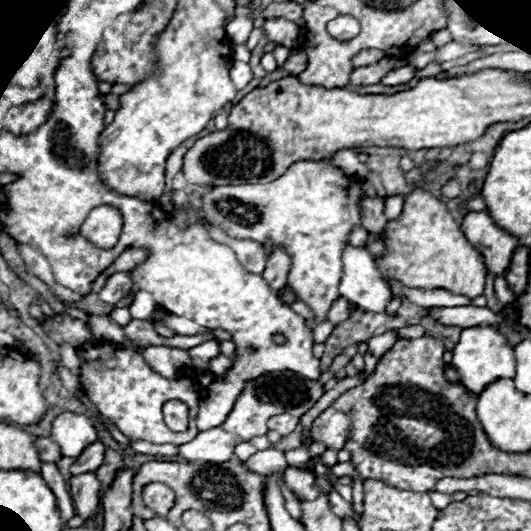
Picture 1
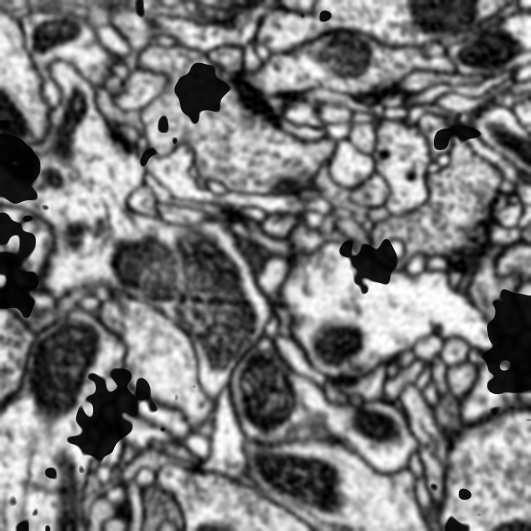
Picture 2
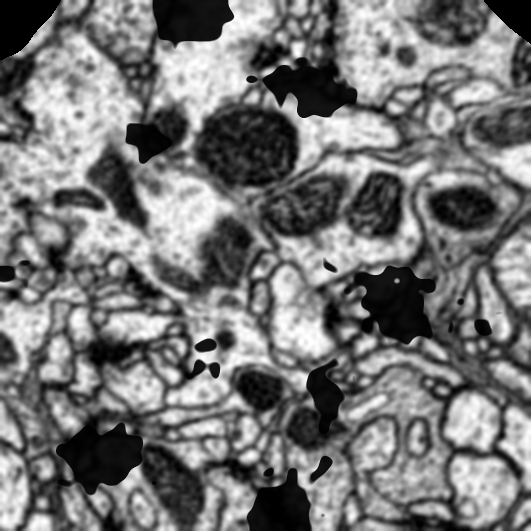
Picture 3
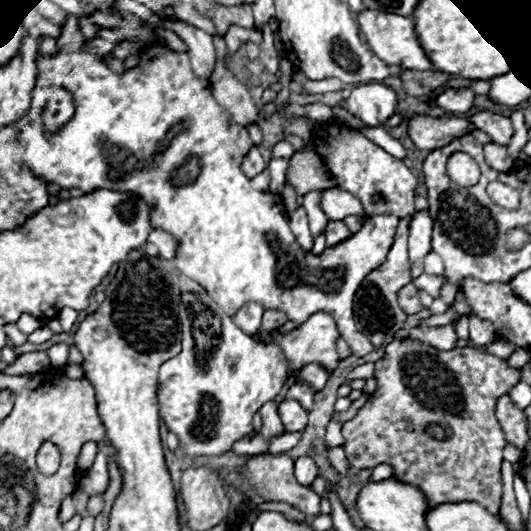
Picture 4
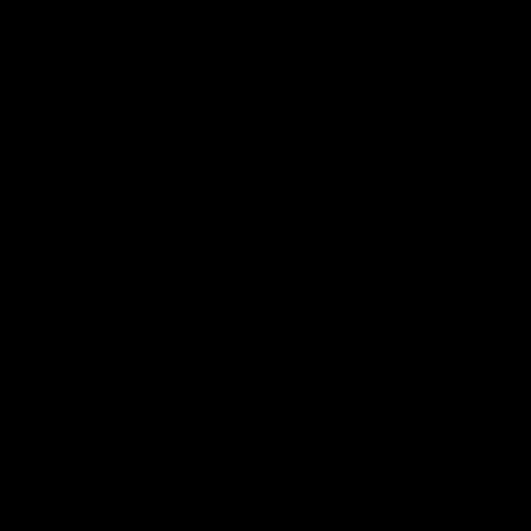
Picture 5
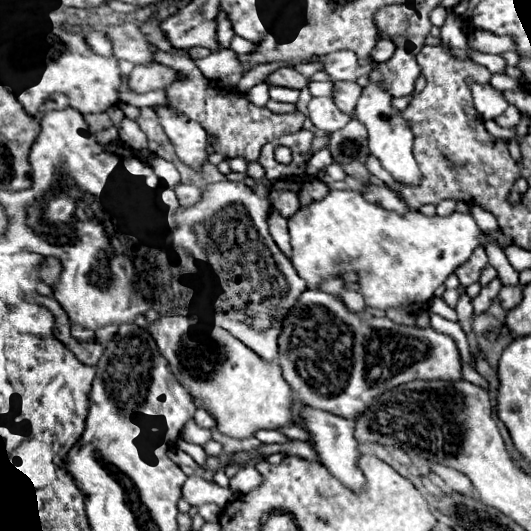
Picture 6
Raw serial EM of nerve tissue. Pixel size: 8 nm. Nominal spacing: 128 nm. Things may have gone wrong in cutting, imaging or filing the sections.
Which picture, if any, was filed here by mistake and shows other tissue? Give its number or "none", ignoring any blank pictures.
none

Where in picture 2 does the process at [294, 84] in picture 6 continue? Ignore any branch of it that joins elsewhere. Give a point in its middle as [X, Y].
[332, 114]

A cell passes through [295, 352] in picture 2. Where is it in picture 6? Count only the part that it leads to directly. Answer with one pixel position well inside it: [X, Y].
[355, 302]

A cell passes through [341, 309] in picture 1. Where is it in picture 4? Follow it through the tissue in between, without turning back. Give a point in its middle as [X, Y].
[300, 392]

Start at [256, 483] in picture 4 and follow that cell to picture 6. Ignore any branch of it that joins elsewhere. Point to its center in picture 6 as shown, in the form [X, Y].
[510, 297]

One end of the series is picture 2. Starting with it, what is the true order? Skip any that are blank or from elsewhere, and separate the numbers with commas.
2, 6, 3, 4, 1

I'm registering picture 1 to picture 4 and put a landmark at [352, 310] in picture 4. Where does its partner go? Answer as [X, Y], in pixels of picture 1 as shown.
[279, 369]

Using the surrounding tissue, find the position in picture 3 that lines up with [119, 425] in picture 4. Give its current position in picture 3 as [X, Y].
[377, 123]

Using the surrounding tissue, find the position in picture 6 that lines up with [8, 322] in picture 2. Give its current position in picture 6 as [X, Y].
[64, 363]

